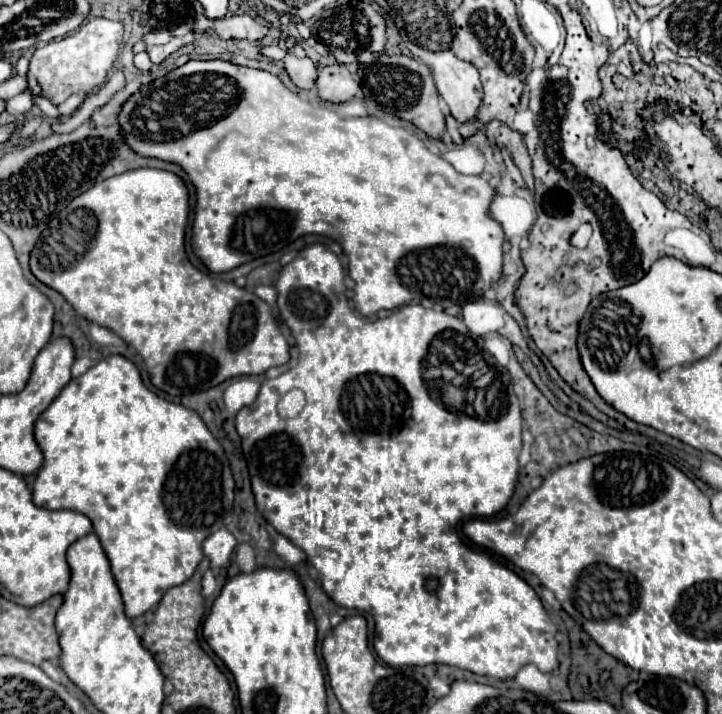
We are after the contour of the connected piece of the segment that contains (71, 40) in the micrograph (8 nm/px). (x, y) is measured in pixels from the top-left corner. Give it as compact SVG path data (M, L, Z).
M88 19L76 33L50 41L34 51L30 57L30 71L28 71L28 89L32 95L40 95L50 99L54 105L60 105L70 95L76 93L90 93L106 83L106 75L110 73L116 55L122 49L124 25L120 21L110 19Z

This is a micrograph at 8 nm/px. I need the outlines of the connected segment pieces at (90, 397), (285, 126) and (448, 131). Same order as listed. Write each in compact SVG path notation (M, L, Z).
M112 355L112 357L98 361L82 377L78 377L78 381L72 379L62 389L62 393L52 401L52 405L38 417L34 435L44 453L44 463L38 471L34 487L32 487L34 503L44 509L72 509L72 511L78 511L78 513L84 513L86 517L90 517L90 521L94 525L94 533L98 535L98 539L110 559L112 573L120 587L128 617L144 615L146 611L150 611L154 605L160 603L162 595L170 587L182 585L186 579L192 577L198 563L202 561L202 541L212 533L212 525L218 519L222 519L232 509L232 503L234 503L234 477L232 477L230 461L228 461L222 445L214 439L214 435L208 431L208 427L204 425L204 421L200 419L200 415L196 411L158 397L154 391L150 391L142 383L140 373L132 361L128 361L122 355Z
M188 61L186 65L168 73L166 77L160 77L152 81L150 85L144 85L138 93L134 93L124 103L118 121L120 121L120 127L124 129L124 137L128 145L132 145L136 153L178 163L190 175L192 183L196 185L196 197L198 197L196 217L194 217L194 227L192 227L192 247L194 247L194 253L204 261L204 265L212 273L224 273L242 263L254 261L258 257L278 253L302 235L314 235L314 233L326 235L326 237L336 239L342 245L344 253L348 255L350 259L348 273L356 281L354 305L360 309L364 317L370 317L370 319L376 317L376 313L382 309L396 309L412 301L418 301L424 307L432 307L432 309L462 307L464 303L474 301L474 291L476 291L476 301L478 301L482 297L482 291L490 289L494 283L498 283L504 277L502 263L504 263L506 235L504 235L502 225L490 217L490 203L496 195L496 189L488 183L488 179L484 179L482 175L458 173L440 155L430 153L418 135L408 133L404 127L386 125L382 119L376 119L376 117L340 119L338 113L334 113L332 109L312 105L300 99L300 95L284 87L280 77L272 73L238 67L228 61Z
M446 111L445 126L443 141L445 143L462 143L462 135L458 133L458 121L448 111Z

